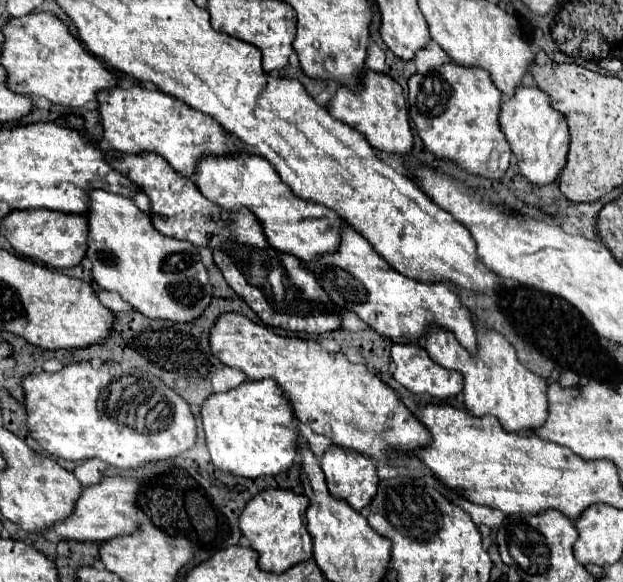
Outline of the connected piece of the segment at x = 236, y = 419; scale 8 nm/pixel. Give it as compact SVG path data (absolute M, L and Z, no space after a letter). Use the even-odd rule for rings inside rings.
M272 379L244 381L238 387L212 393L202 405L202 425L206 435L206 447L212 463L226 473L242 477L264 477L286 471L298 445L298 429L292 423L292 407L284 401L278 385Z

